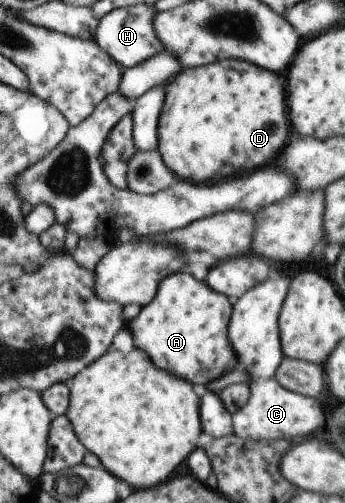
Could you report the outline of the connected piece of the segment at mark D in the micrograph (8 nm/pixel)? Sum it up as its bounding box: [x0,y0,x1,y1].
[158,59,290,181]

